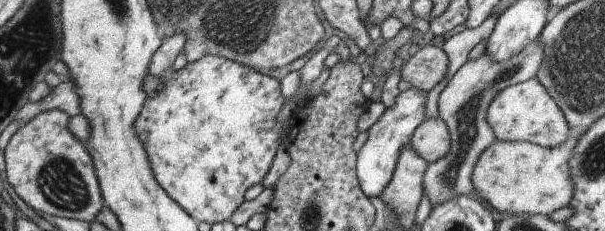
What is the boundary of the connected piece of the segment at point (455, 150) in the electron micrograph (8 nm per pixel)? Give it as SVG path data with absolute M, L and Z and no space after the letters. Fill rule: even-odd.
M537 37L521 52L504 62L491 62L484 54L474 61L465 61L448 79L439 92L436 110L437 117L445 123L450 133L449 149L443 157L428 163L422 175L422 195L429 199L431 209L456 196L469 196L473 193L470 182L472 167L481 151L496 139L484 118L488 103L503 88L535 77L541 58L542 44Z

